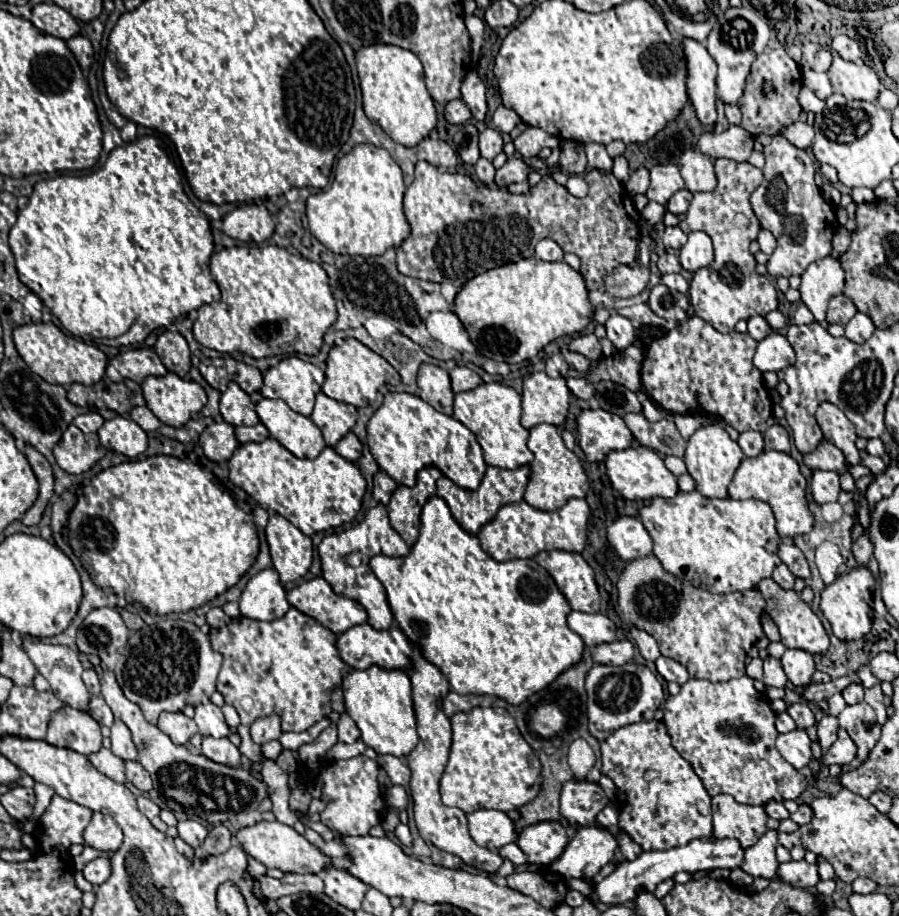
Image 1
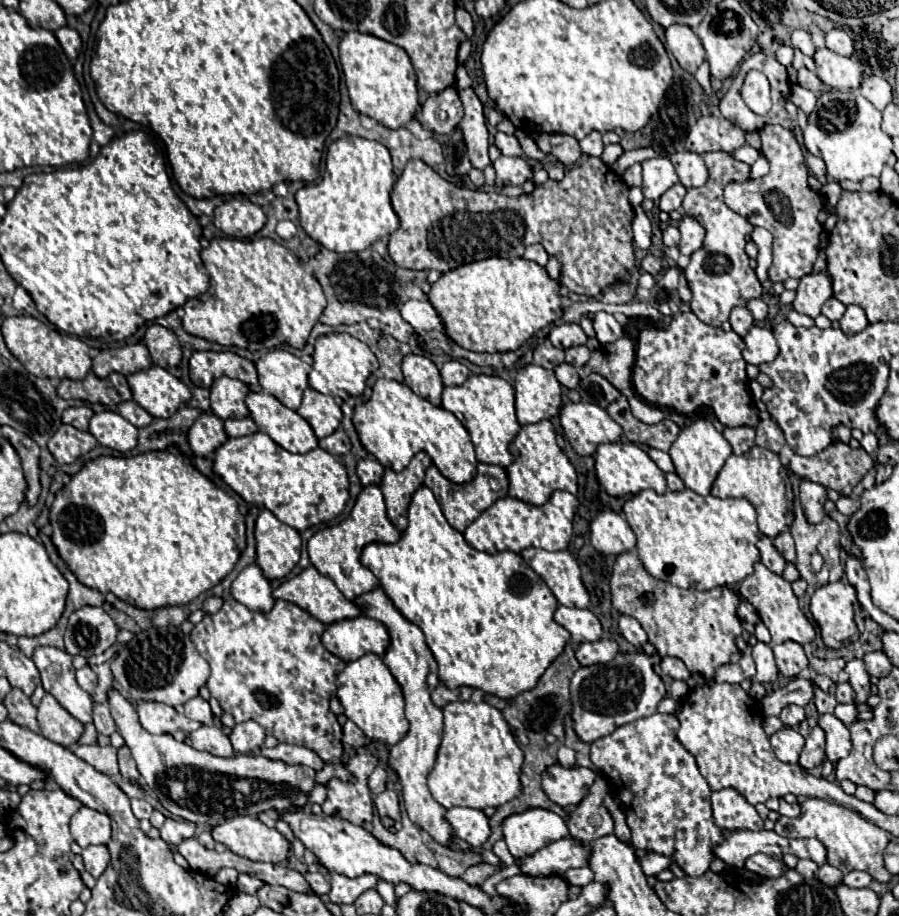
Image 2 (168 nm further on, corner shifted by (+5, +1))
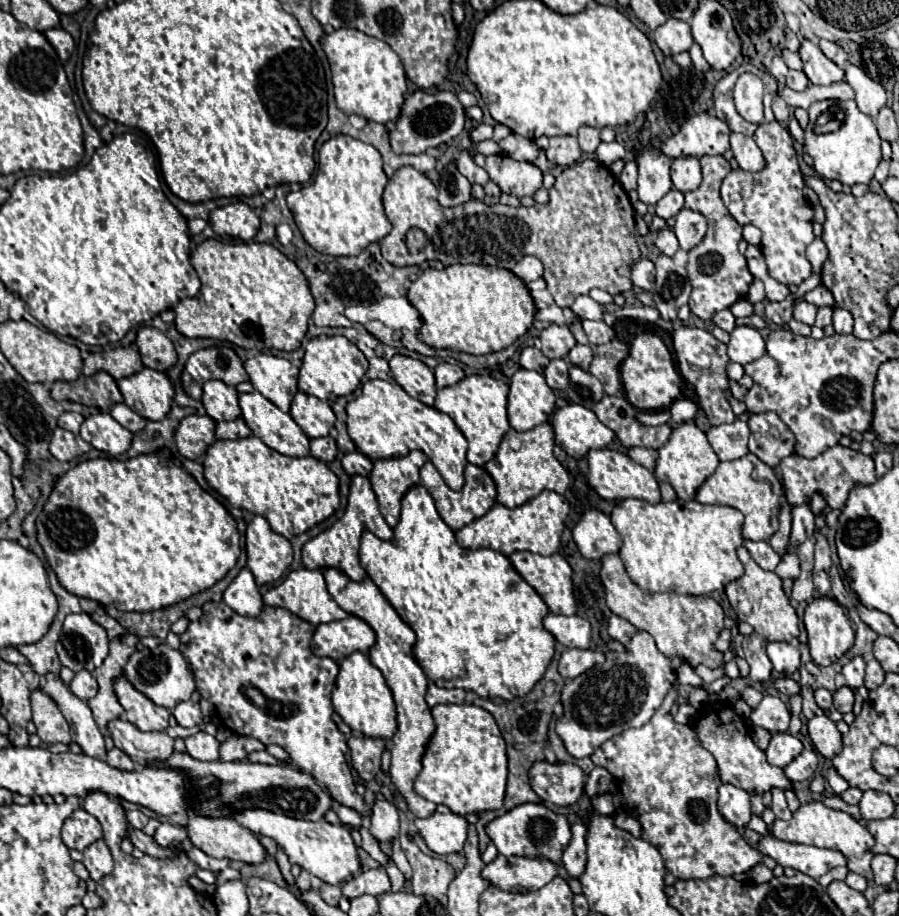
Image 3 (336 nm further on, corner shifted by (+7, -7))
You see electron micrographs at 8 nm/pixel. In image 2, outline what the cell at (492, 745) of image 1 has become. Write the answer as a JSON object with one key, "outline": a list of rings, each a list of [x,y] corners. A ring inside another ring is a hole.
{"outline":[[[457,700],[453,704],[445,704],[443,716],[445,716],[443,740],[437,750],[435,766],[427,776],[427,786],[433,794],[433,798],[445,808],[467,806],[467,808],[477,808],[477,810],[483,810],[487,806],[497,808],[497,806],[503,806],[505,802],[517,798],[521,792],[519,774],[521,774],[521,766],[523,766],[523,752],[517,746],[503,714],[485,702],[475,704],[475,702]]]}

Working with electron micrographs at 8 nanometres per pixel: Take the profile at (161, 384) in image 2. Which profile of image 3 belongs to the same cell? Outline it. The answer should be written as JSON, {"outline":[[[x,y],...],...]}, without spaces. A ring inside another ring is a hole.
{"outline":[[[143,368],[117,382],[125,404],[147,420],[163,420],[171,410],[175,390],[163,372]]]}

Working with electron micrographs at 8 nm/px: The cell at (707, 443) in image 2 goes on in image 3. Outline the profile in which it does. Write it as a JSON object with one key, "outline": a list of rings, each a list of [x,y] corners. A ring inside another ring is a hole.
{"outline":[[[683,422],[677,428],[673,428],[673,434],[669,438],[669,442],[657,450],[659,452],[659,460],[657,460],[657,468],[655,468],[655,476],[663,482],[669,482],[677,496],[681,500],[693,500],[699,486],[717,470],[719,466],[719,458],[715,456],[707,436],[703,430],[699,430],[695,426],[695,422]]]}

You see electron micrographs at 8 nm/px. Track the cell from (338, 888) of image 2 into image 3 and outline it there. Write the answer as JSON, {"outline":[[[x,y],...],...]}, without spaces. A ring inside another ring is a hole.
{"outline":[[[377,868],[377,870],[367,870],[367,872],[361,872],[359,876],[353,876],[351,880],[347,880],[343,886],[341,886],[341,894],[347,898],[347,900],[353,900],[357,896],[363,896],[363,894],[371,894],[371,896],[381,896],[385,892],[389,892],[389,878],[385,874],[383,868]]]}

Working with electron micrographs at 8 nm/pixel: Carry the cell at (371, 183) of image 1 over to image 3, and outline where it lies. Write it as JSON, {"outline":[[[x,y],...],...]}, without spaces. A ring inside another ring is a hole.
{"outline":[[[333,136],[319,150],[319,168],[309,186],[303,186],[299,192],[291,192],[287,196],[287,206],[295,218],[299,232],[305,242],[313,246],[321,254],[329,256],[359,256],[369,244],[381,242],[391,232],[391,222],[383,210],[383,190],[387,184],[387,176],[383,172],[383,160],[371,144],[355,140],[351,136]]]}

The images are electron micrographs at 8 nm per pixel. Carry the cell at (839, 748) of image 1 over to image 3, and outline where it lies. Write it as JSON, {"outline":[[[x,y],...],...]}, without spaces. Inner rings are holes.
{"outline":[[[815,716],[809,720],[807,724],[807,732],[809,732],[809,738],[815,746],[815,750],[831,760],[835,758],[839,752],[841,752],[841,732],[837,730],[835,722],[829,720],[827,716]]]}

